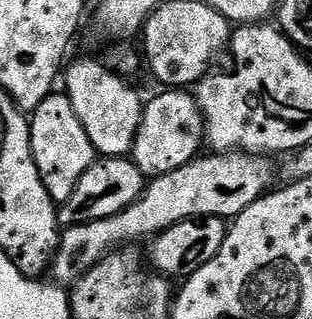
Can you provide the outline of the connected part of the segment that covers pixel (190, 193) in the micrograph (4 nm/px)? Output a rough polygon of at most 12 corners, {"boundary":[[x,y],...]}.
{"boundary":[[197,156],[121,212],[66,227],[50,277],[186,218],[234,220],[268,193],[270,157]]}

